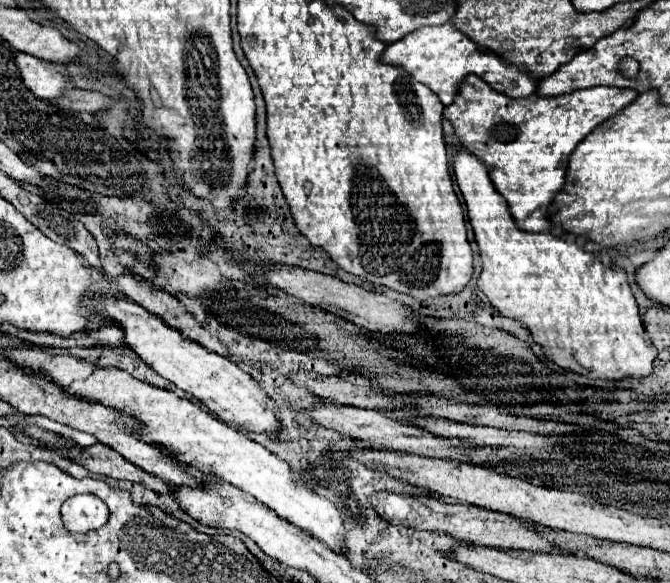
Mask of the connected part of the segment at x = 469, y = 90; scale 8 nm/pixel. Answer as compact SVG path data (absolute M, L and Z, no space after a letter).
M468 75L464 77L460 85L460 93L454 99L454 103L450 107L444 107L444 115L454 125L462 147L474 153L478 159L482 159L484 165L488 165L490 179L496 191L508 201L508 207L510 207L510 213L516 225L524 231L538 233L538 231L548 231L554 225L554 221L550 219L550 207L554 203L554 197L564 187L566 165L576 145L590 131L602 125L606 119L610 119L612 115L622 111L626 105L630 105L636 97L638 97L638 91L634 89L598 85L598 87L580 89L580 91L572 91L572 93L556 95L556 97L542 97L534 93L532 97L512 99L500 91L492 91L492 87L480 77Z

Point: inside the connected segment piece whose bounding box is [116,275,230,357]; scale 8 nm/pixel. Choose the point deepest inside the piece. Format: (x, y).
(165, 305)

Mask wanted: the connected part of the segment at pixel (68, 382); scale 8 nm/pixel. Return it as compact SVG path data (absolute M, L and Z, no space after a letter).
M8 349L6 355L14 359L18 365L26 365L32 369L44 369L54 383L58 383L66 393L76 395L86 401L104 403L120 411L122 415L136 417L144 425L142 439L146 443L156 443L166 447L174 455L186 455L188 465L198 467L206 477L216 477L218 481L230 483L240 491L256 497L260 503L268 505L278 517L310 531L316 539L324 541L332 551L346 557L346 525L340 509L336 505L302 485L300 481L292 479L292 469L288 463L280 461L268 449L252 441L250 437L242 435L238 429L214 419L206 413L200 405L180 399L176 393L166 389L152 387L142 383L120 369L100 369L92 363L80 361L78 357L70 355L50 355L38 349Z

